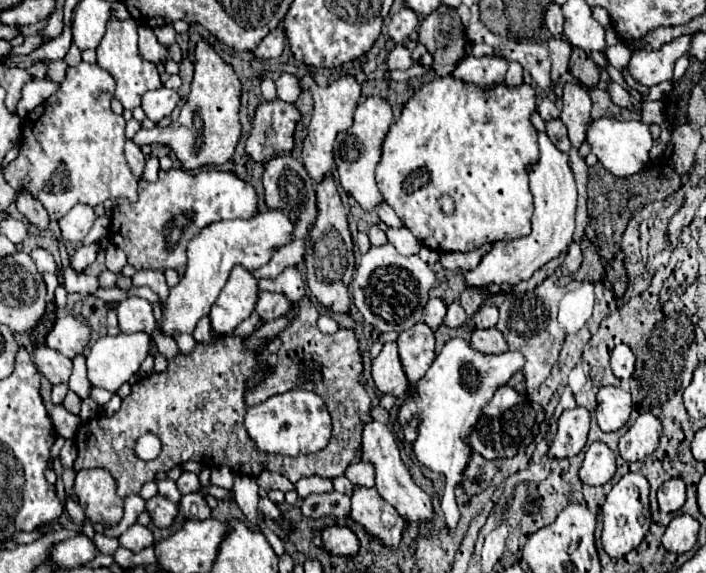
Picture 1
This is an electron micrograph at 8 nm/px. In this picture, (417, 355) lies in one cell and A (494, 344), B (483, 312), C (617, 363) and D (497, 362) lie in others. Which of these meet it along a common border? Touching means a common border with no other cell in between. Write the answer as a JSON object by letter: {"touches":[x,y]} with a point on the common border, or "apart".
{"A":"apart","B":"apart","C":"apart","D":{"touches":[425,372]}}

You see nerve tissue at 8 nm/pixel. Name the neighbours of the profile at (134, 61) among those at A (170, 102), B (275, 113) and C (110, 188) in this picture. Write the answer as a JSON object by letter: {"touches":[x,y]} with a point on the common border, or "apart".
{"A":{"touches":[147,91]},"B":"apart","C":{"touches":[111,75]}}

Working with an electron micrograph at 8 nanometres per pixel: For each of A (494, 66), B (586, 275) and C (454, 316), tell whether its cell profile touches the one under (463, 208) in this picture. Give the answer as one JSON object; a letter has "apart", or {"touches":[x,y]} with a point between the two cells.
{"A":{"touches":[475,82]},"B":"apart","C":"apart"}

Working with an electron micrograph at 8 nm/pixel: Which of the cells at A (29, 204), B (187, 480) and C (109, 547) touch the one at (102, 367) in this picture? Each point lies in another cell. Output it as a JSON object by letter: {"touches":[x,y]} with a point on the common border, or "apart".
{"A":"apart","B":"apart","C":"apart"}

